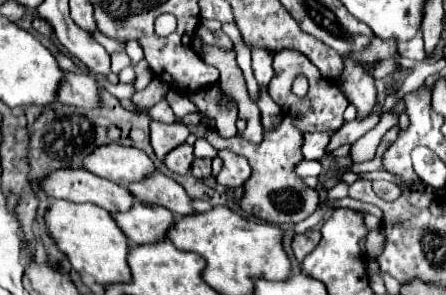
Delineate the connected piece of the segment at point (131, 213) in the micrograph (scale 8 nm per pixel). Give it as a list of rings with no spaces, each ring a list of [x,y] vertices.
[[[137,202],[127,212],[113,212],[111,218],[125,232],[133,244],[149,244],[165,238],[165,232],[173,224],[173,212],[157,204]]]

